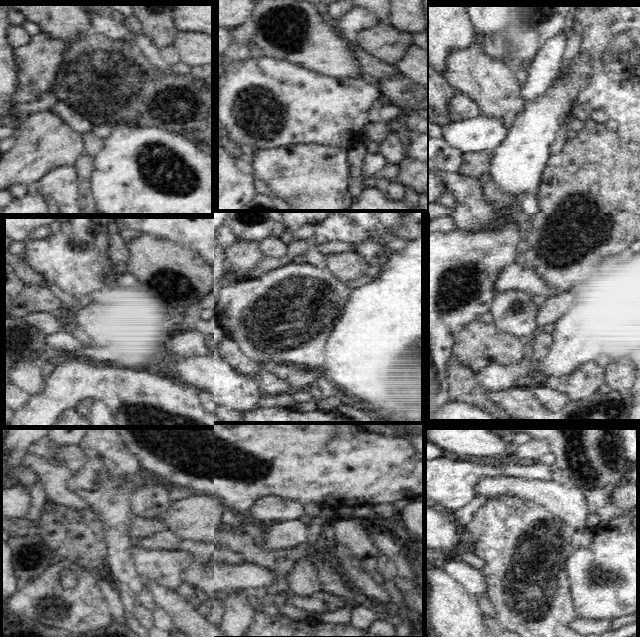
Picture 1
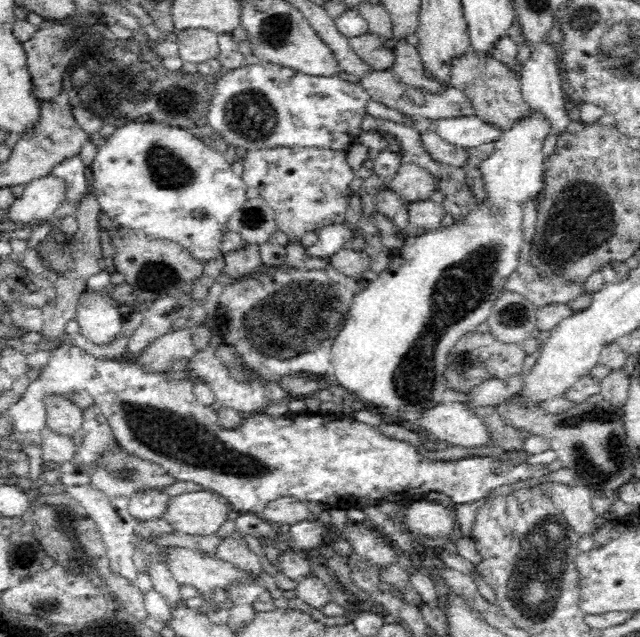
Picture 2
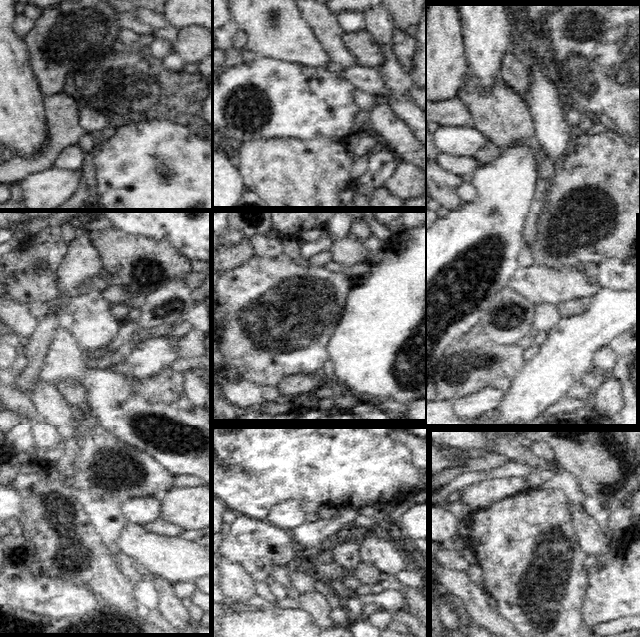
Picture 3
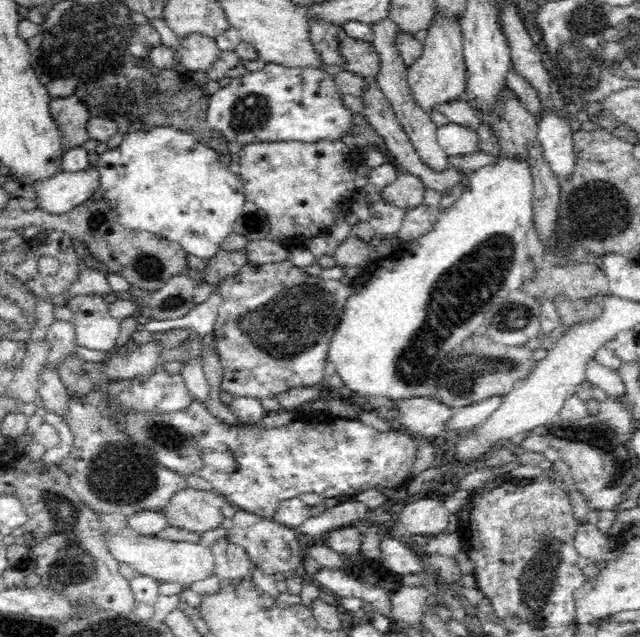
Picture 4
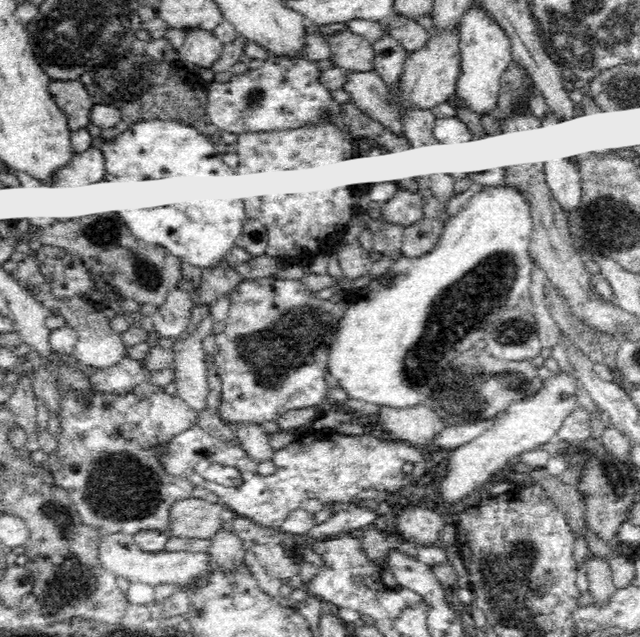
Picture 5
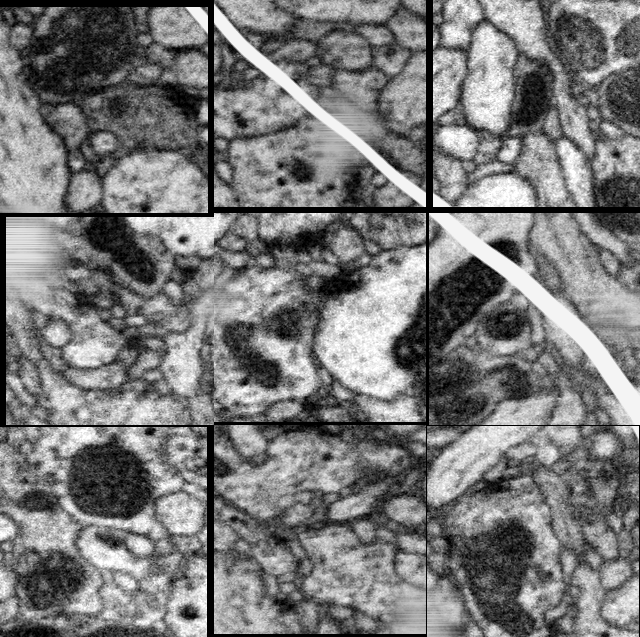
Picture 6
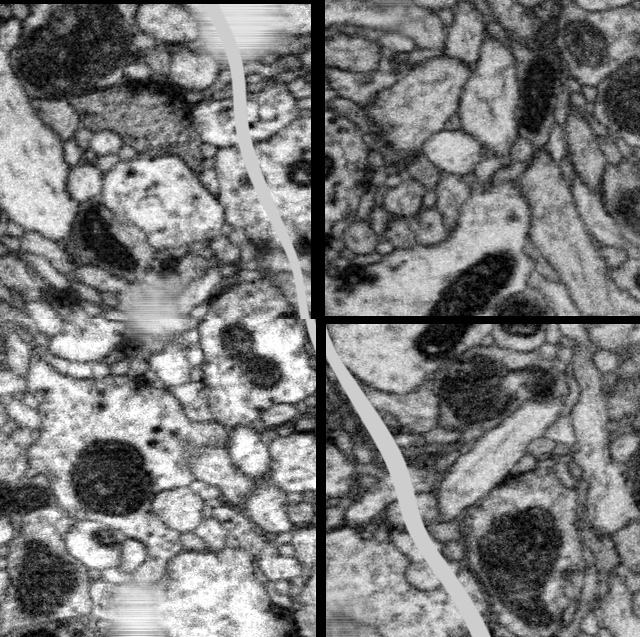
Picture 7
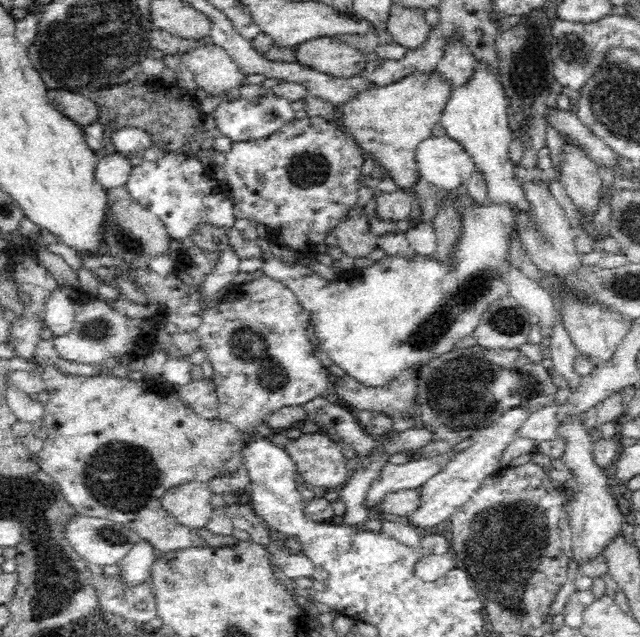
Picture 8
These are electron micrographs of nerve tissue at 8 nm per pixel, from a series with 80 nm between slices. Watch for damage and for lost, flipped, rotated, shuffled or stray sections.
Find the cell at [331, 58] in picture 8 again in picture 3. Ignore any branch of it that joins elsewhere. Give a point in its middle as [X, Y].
[367, 52]

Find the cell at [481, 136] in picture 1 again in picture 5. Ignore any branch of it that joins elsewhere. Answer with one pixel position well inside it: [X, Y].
[456, 135]

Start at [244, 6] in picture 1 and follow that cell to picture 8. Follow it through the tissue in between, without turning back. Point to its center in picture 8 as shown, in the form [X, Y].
[170, 15]

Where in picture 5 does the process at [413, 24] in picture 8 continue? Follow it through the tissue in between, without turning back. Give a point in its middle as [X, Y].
[406, 31]

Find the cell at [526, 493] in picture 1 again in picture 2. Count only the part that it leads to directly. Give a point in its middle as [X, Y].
[575, 502]

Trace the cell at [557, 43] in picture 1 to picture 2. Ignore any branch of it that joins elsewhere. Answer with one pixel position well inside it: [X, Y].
[542, 88]

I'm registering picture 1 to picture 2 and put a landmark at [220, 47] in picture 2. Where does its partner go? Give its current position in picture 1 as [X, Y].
[225, 43]

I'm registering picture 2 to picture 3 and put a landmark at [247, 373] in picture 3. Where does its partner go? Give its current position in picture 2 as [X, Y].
[249, 379]

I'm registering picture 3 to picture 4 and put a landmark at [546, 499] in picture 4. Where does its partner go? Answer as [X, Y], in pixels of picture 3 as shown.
[551, 505]

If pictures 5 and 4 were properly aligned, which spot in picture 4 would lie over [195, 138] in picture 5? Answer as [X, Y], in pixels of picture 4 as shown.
[196, 148]

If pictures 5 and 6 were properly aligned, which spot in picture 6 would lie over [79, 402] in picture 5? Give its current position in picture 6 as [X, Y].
[73, 401]

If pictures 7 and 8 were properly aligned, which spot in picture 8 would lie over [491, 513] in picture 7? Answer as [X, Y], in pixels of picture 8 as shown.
[477, 511]

